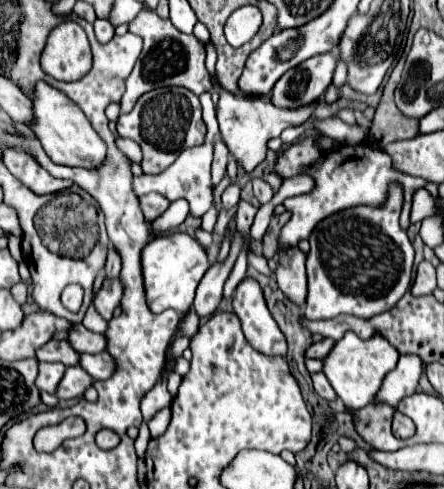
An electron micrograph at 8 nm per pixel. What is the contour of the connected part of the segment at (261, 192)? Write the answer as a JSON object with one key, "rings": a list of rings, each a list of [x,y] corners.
{"rings":[[[253,178],[251,182],[253,182],[253,192],[255,192],[257,200],[259,200],[261,204],[267,204],[267,202],[273,198],[273,190],[271,190],[271,186],[269,186],[263,178]]]}

